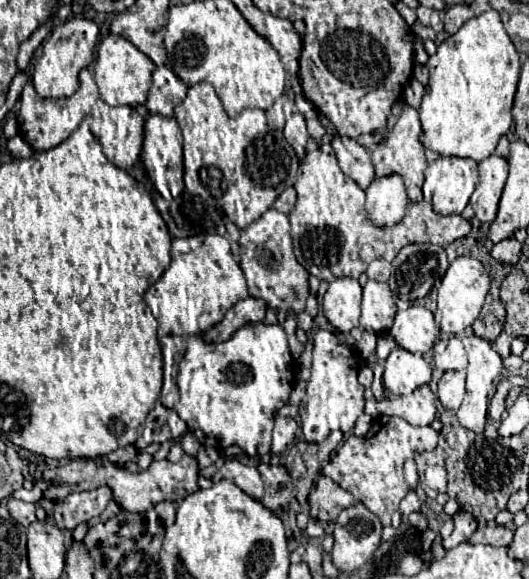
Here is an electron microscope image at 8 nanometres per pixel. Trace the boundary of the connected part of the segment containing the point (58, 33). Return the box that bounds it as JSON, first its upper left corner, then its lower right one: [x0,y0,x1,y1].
[33,17,99,97]

